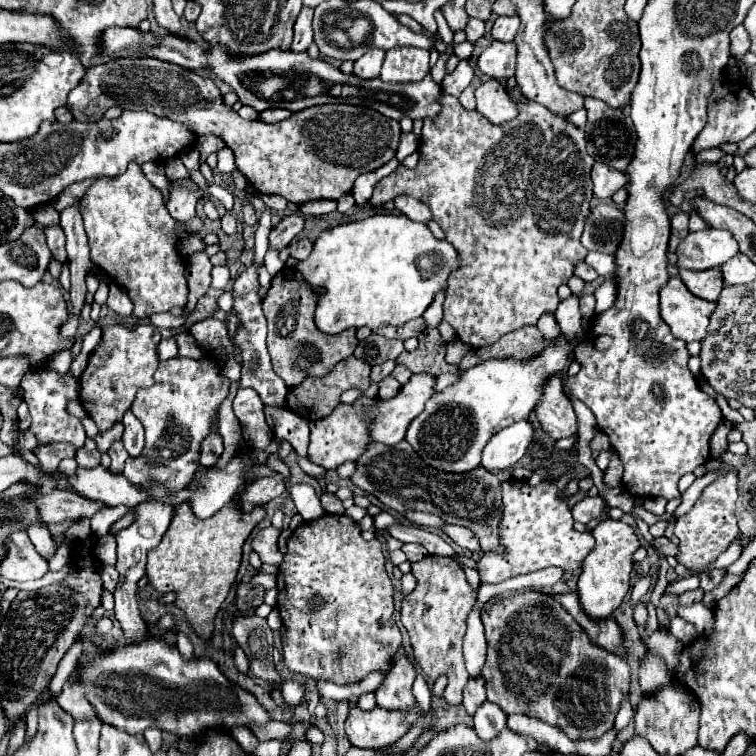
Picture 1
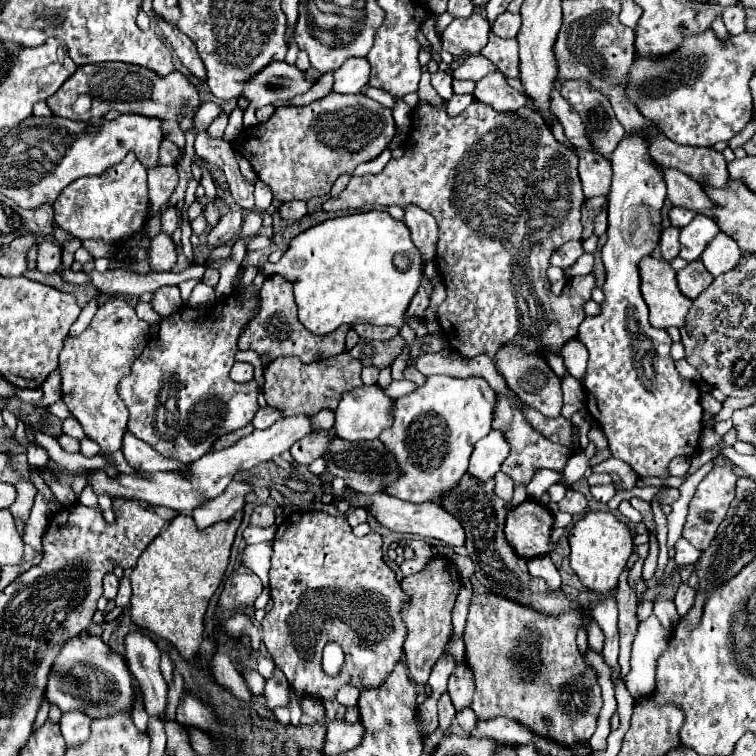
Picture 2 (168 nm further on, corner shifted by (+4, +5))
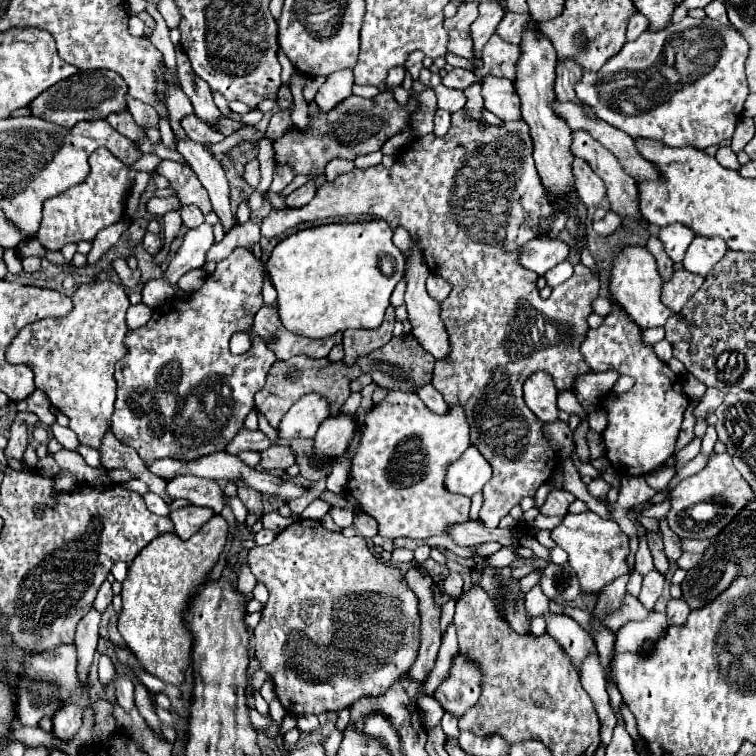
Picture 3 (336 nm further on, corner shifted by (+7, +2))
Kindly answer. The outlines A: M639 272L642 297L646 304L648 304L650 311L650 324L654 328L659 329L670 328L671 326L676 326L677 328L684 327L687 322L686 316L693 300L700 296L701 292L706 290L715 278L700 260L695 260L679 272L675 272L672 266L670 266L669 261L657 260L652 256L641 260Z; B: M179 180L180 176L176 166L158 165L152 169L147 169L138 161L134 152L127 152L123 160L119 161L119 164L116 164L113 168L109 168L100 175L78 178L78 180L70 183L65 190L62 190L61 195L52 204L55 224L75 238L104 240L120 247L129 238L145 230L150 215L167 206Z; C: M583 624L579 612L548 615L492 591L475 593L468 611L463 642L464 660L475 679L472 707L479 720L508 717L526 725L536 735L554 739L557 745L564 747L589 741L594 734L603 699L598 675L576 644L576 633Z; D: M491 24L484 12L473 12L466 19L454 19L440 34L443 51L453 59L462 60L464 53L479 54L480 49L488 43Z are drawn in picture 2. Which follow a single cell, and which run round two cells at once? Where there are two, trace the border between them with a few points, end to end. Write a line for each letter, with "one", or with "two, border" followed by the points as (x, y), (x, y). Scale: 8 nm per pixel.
A: two, border (677, 272), (677, 286), (692, 301)
B: two, border (147, 169), (146, 182), (148, 200), (151, 207), (149, 209), (150, 214)
C: one
D: one

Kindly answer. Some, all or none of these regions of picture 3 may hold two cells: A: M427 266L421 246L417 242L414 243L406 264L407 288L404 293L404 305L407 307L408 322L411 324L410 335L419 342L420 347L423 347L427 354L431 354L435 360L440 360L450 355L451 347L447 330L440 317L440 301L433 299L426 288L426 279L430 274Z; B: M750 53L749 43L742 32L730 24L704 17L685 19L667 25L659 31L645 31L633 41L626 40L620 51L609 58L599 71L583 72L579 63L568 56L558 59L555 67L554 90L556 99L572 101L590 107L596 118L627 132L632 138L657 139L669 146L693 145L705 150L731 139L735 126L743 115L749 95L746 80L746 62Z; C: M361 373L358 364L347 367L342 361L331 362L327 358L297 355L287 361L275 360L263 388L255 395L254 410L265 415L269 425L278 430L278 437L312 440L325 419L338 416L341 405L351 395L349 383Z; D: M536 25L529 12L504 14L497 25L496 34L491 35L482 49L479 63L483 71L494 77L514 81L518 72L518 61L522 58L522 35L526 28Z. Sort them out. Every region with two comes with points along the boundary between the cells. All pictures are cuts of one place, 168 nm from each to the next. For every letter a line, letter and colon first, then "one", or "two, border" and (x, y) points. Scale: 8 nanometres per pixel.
A: one
B: two, border (584, 72), (573, 85), (575, 97), (583, 104)
C: two, border (332, 415), (326, 398), (318, 392), (311, 391), (303, 394), (286, 411), (278, 429)
D: two, border (495, 34), (498, 34), (508, 42), (519, 45)

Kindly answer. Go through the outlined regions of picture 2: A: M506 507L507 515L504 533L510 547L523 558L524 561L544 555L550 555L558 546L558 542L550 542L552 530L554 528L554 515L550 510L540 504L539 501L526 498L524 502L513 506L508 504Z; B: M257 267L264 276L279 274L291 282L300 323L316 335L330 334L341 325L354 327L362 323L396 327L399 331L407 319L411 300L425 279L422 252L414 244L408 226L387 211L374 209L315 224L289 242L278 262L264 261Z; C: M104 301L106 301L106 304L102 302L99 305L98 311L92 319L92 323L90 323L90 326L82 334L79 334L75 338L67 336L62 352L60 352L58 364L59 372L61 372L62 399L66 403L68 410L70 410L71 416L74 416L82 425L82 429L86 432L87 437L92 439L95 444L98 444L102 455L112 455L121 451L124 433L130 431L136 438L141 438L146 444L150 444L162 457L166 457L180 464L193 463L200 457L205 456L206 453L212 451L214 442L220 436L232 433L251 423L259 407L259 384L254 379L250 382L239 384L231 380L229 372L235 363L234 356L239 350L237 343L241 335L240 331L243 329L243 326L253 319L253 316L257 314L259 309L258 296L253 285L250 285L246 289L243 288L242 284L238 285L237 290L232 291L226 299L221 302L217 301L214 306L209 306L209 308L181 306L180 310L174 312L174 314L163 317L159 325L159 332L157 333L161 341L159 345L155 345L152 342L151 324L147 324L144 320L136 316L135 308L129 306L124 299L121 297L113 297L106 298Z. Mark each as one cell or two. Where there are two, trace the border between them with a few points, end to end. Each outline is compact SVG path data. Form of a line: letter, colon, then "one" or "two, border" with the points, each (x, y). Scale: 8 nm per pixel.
A: one
B: one
C: two, border (151, 341), (133, 361), (130, 373), (117, 384), (117, 394), (128, 412), (127, 430)

